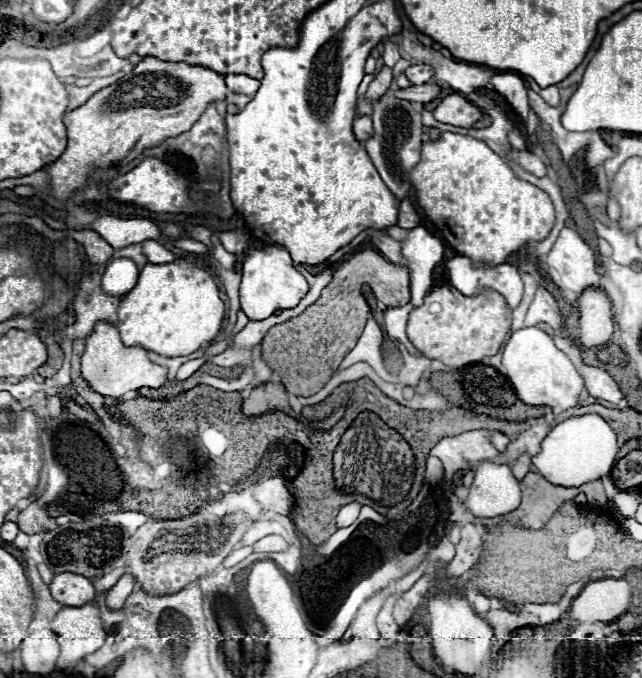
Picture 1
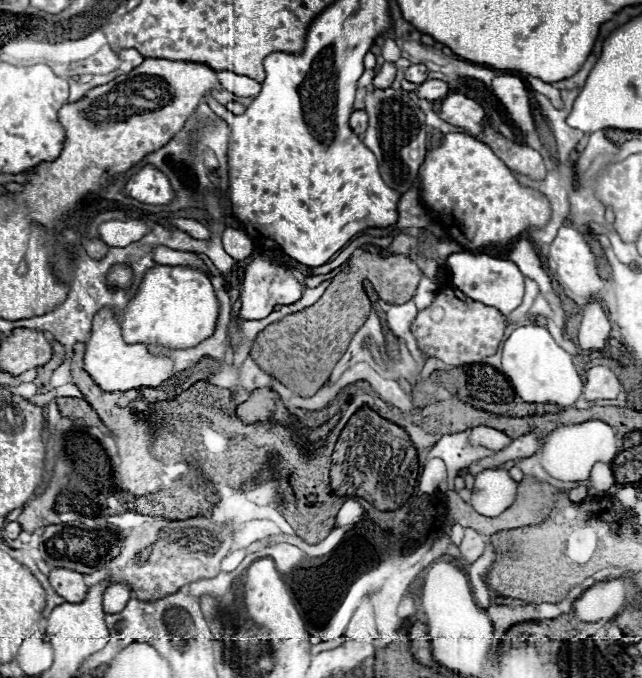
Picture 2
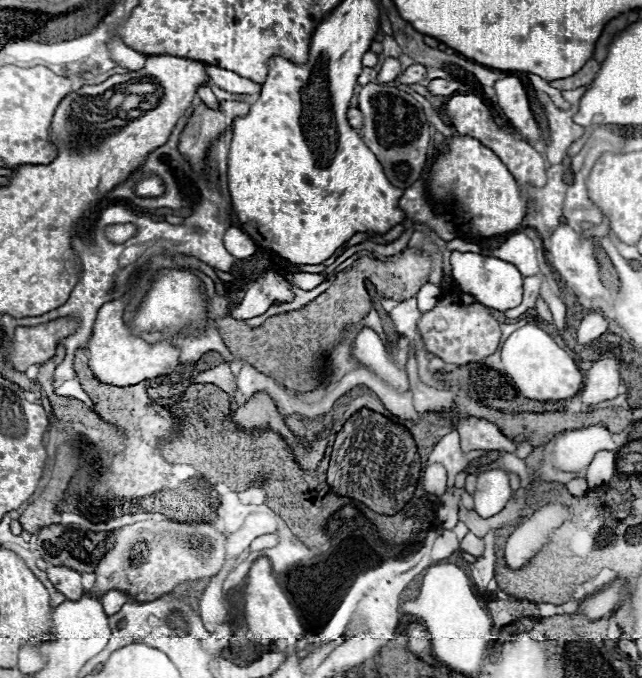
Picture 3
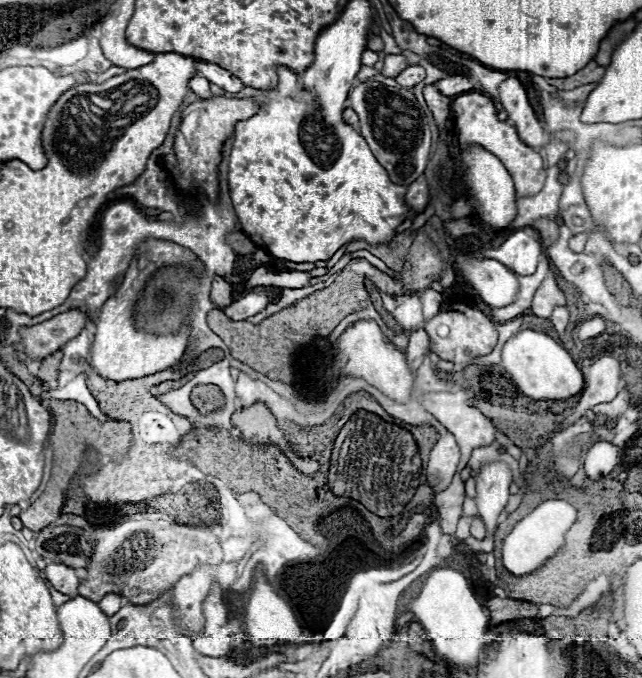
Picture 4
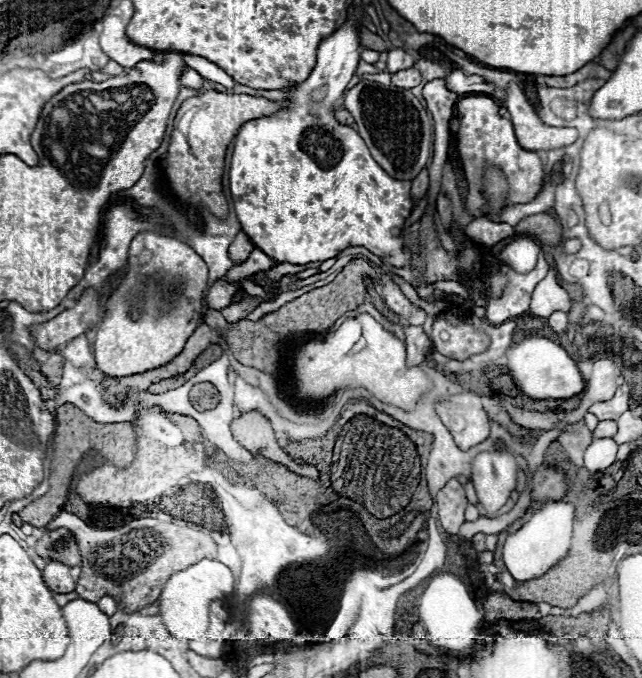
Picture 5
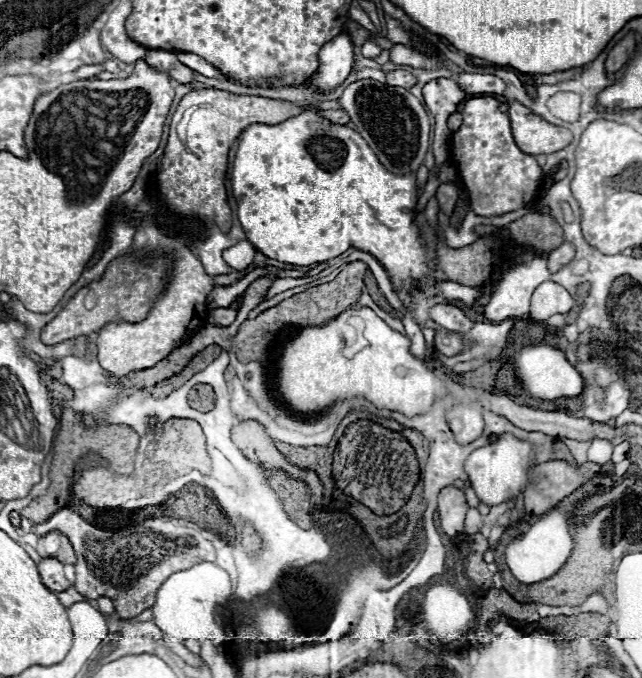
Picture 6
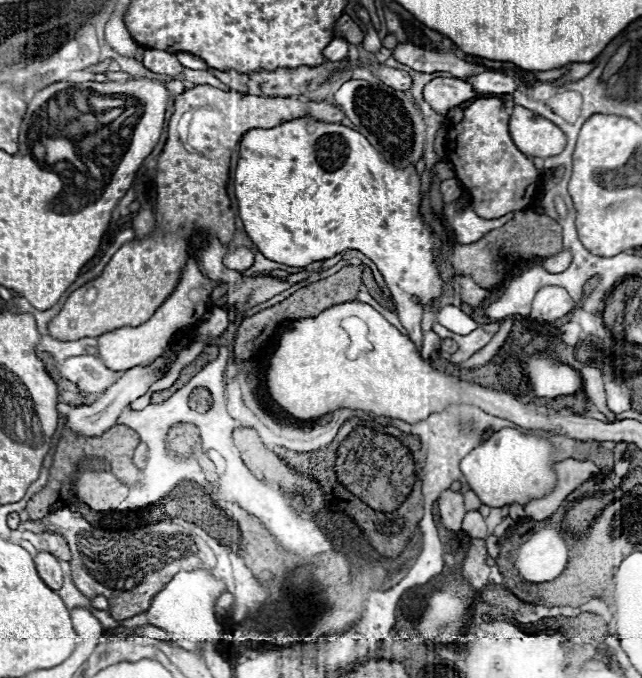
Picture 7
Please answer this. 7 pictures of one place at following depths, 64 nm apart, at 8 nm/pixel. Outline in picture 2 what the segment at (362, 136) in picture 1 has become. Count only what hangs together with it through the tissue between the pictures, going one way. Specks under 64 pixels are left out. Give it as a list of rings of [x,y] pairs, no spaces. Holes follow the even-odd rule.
[[[356,110],[356,112],[350,116],[350,126],[352,126],[352,130],[354,130],[358,136],[362,136],[362,134],[366,132],[366,128],[368,128],[368,116],[366,116],[366,112]]]

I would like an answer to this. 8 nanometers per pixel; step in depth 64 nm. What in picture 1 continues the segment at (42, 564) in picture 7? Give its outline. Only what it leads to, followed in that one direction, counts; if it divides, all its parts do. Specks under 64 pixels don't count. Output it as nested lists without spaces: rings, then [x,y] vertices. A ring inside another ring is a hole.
[[[72,572],[56,574],[50,584],[50,592],[54,600],[60,602],[62,606],[70,604],[78,608],[78,604],[90,604],[90,600],[96,600],[94,584],[88,578],[72,574]]]

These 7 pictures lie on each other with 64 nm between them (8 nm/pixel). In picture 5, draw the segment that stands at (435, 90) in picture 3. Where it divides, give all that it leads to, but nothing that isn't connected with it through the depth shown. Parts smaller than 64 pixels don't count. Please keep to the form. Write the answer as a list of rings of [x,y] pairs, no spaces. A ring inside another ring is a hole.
[[[460,70],[446,76],[444,82],[446,82],[446,88],[450,88],[450,92],[456,92],[456,94],[472,94],[472,92],[490,94],[494,90],[494,86],[488,84],[484,78],[468,76],[468,74],[460,72]]]

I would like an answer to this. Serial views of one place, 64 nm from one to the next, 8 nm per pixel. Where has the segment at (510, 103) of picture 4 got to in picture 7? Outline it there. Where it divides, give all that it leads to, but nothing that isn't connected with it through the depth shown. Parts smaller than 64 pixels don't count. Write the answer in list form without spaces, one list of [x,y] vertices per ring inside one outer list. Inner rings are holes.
[[[522,106],[512,108],[510,134],[526,156],[550,158],[560,154],[566,146],[566,134],[556,124]]]

